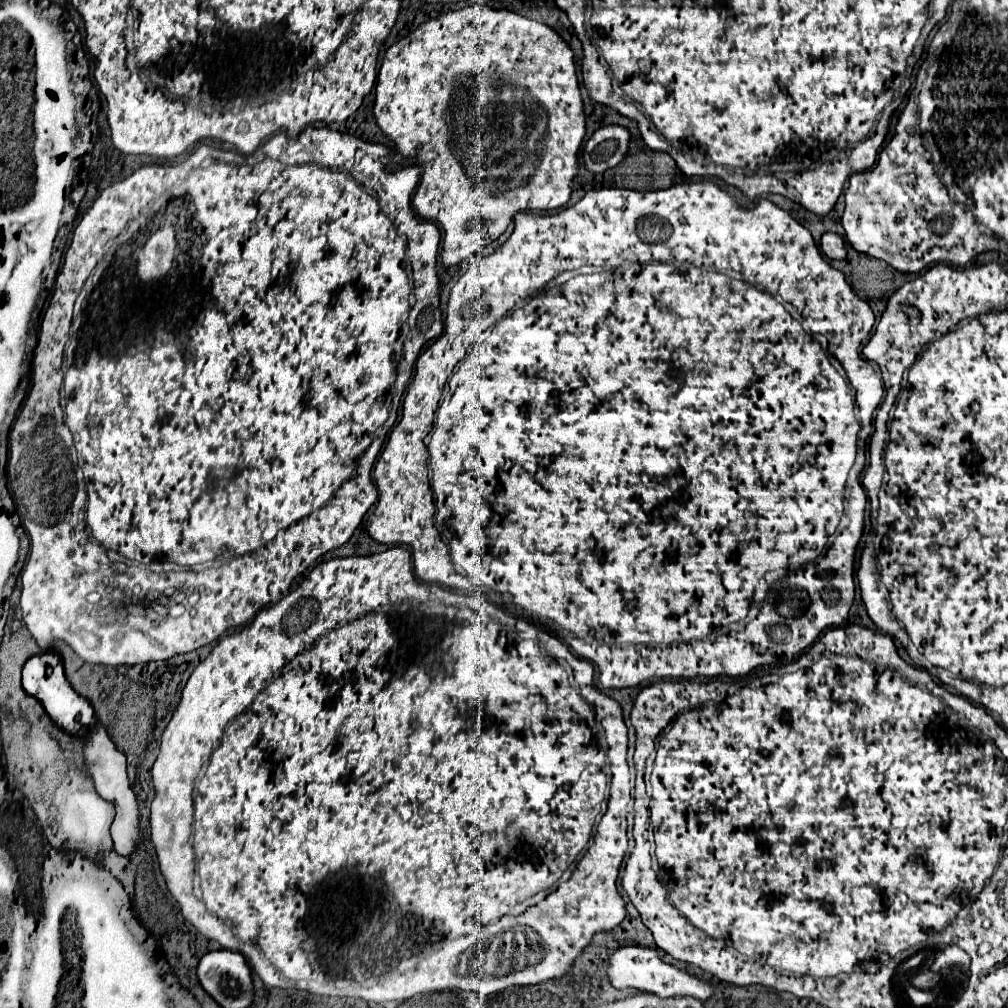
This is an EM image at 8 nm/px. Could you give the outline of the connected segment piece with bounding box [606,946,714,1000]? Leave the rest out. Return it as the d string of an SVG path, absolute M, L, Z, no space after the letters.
M620 946L618 950L614 950L608 956L608 970L606 976L610 980L610 984L616 990L626 990L626 988L634 988L634 990L642 990L642 992L652 992L658 998L670 998L676 994L688 994L694 996L698 1000L708 1000L714 994L714 988L710 982L700 980L692 974L688 974L686 970L680 970L672 964L666 964L656 950L646 948L646 946Z

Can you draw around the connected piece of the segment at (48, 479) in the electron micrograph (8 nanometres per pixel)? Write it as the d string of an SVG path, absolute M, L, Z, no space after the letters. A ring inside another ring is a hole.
M306 128L306 130L302 130L302 132L300 132L300 136L298 136L298 138L294 138L294 140L292 140L292 138L290 138L290 136L286 136L286 134L284 134L284 132L278 132L278 134L274 134L274 136L272 136L272 138L270 138L270 140L268 140L268 144L264 144L264 146L262 146L262 148L260 148L260 152L264 152L264 154L266 154L266 158L264 158L264 160L262 160L262 162L256 162L256 164L232 164L232 163L235 163L235 152L232 152L232 151L221 151L221 150L218 150L218 149L214 149L214 148L211 148L211 147L210 147L210 146L208 146L208 145L206 145L206 144L203 144L203 143L202 143L202 144L200 144L200 145L199 145L199 146L198 146L198 147L196 147L196 148L195 148L195 149L194 149L194 151L193 151L193 152L192 152L192 153L191 153L191 154L190 154L190 155L189 155L189 156L188 156L188 157L187 157L187 158L186 158L186 159L185 159L185 160L184 160L184 161L183 161L183 159L181 159L181 157L182 157L182 158L183 158L183 156L182 156L182 155L185 155L185 154L180 154L180 156L176 156L176 158L171 158L171 159L170 159L170 160L166 160L166 159L162 159L162 158L161 158L161 159L157 159L157 158L155 158L155 157L154 157L154 156L148 156L148 155L145 155L145 154L143 154L143 155L129 155L129 154L124 154L124 153L123 153L123 152L120 152L120 151L119 151L119 150L118 150L118 149L116 149L116 148L115 148L115 150L117 150L117 152L118 152L118 153L116 153L116 160L138 160L138 158L140 158L140 162L142 162L142 164L136 164L136 170L134 170L134 172L132 172L132 174L128 174L128 176L126 176L126 178L124 178L124 180L120 180L120 182L116 182L116 184L112 184L112 186L110 186L110 188L106 188L106 190L104 190L104 192L102 192L102 194L100 194L100 196L98 196L98 198L96 198L96 202L94 202L94 204L92 204L92 208L90 208L90 210L88 210L88 212L86 212L86 214L84 214L84 218L82 218L82 220L80 220L80 224L78 224L78 226L76 226L76 230L74 230L74 236L72 236L72 242L70 242L70 248L68 248L68 252L66 252L66 256L64 256L64 266L62 266L62 270L60 270L60 274L58 274L58 278L56 278L56 284L54 284L54 294L52 294L52 300L50 300L50 306L48 306L48 310L46 310L46 314L44 314L44 320L42 320L42 328L40 328L40 336L38 336L38 346L36 346L36 352L34 352L34 364L32 364L32 370L34 370L34 374L32 374L32 388L30 388L30 392L28 392L28 398L26 398L26 402L24 402L24 404L22 404L22 412L20 412L20 414L18 414L18 420L16 420L16 422L14 422L14 426L12 426L12 432L10 432L10 446L12 446L12 452L18 452L18 456L20 456L20 458L18 458L18 460L10 460L10 464L8 464L8 486L10 486L10 492L12 492L12 498L16 498L16 500L14 500L14 504L18 504L18 506L16 506L16 510L18 510L18 516L20 516L20 520L22 520L22 526L24 526L24 530L26 530L26 532L28 532L28 536L30 536L30 558L28 558L28 562L26 562L26 566L24 566L24 570L22 570L22 598L20 598L20 606L22 606L22 612L24 612L24 622L26 622L26 626L28 626L28 630L30 630L30 634L32 634L32 638L34 638L34 640L36 640L36 642L38 642L38 644L40 644L40 648L42 648L42 650L48 650L48 648L50 648L50 646L52 646L52 642L54 642L54 640L62 640L62 642L66 642L66 644L68 644L68 646L70 646L70 648L72 648L72 650L74 650L74 652L76 652L76 654L78 654L78 656L80 656L80 658L82 658L82 660L84 660L84 662L90 662L90 664L106 664L106 666L118 666L118 664L146 664L146 662L152 662L152 660L168 660L168 658L172 658L172 656L178 656L178 654L186 654L186 652L192 652L192 650L196 650L196 648L200 648L200 646L204 646L204 644L210 644L210 642L214 642L214 640L216 640L216 638L218 638L218 636L222 636L222 634L224 634L224 632L226 632L226 630L230 630L230 628L236 628L236 626L244 626L244 624L248 624L248 622L252 622L252 620L254 620L254 616L256 616L256 614L258 614L258 612L260 612L260 610L262 610L262 608L264 608L264 606L270 606L270 604L276 604L276 602L278 602L278 600L280 600L280 598L284 598L284 596L286 596L286 594L288 594L288 592L290 592L290 590L292 590L292 584L294 584L294 582L296 582L296 580L298 580L298 578L302 578L302 576L304 576L304 574L306 574L306 570L308 570L308 568L310 568L310 566L312 566L312 562L314 562L314 560L316 560L316 558L318 558L318 556L322 556L322 554L326 554L326 552L328 552L328 550L332 550L332 548L338 548L338 546L342 546L342 544L346 544L346 542L348 542L348 540L350 540L350 536L352 536L352 534L354 534L354 530L356 530L356 528L358 528L358 524L360 524L360 522L362 522L362 518L364 518L364 514L366 514L366 512L368 512L368 510L370 510L370 506L372 506L372 504L374 504L374 502L376 502L376 500L378 500L378 490L376 490L376 486L374 486L374 484L372 484L372 476L370 476L370 472L372 472L372 468L374 468L374 462L376 462L376 458L378 458L378 454L380 454L380 448L382 448L382 444L384 444L384 440L386 440L386 436L388 436L388 432L390 432L390 431L391 431L391 430L392 430L392 426L394 426L394 422L396 422L396 412L397 412L397 410L398 410L398 407L399 407L399 405L400 405L400 400L401 400L401 399L402 399L402 398L401 398L401 397L402 397L402 396L403 396L403 394L404 394L404 392L405 392L405 389L406 389L406 387L407 387L407 385L408 385L408 383L409 383L409 382L410 382L410 378L412 378L412 372L414 372L414 364L416 364L416 358L418 358L418 356L420 356L420 352L422 352L422 348L424 348L424 346L426 346L426 342L430 342L430 340L434 340L434 338L438 338L438 336L440 336L440 334L442 334L442 330L444 330L444 318L442 318L442 310L440 310L440 278L438 278L438 276L436 276L436 274L438 274L438 272L436 272L436 262L438 262L438 254L440 254L440 230L438 230L438 226L436 226L436 224L434 224L434 222L420 222L420 218L418 218L418 216L416 216L416 212L414 212L414 210L412 210L412 204L410 204L410 200L412 200L412 194L414 194L414 190L416 190L416 186L418 186L418 180L420 180L420 172L422 172L422 170L420 170L420 166L404 166L404 168L402 168L402 170L388 170L388 168L386 168L386 164L384 164L384 160L386 160L386 158L388 158L388 156L390 156L390 150L388 150L388 148L386 148L386 146L384 146L384 144L374 144L374 142L364 142L364 140L360 140L360 138L354 138L354 136L348 136L348 134L342 134L342 132L336 132L336 130L328 130L328 128ZM207 156L211 156L211 157L214 157L214 158L216 158L216 159L219 159L219 160L220 160L220 161L221 161L221 162L220 162L220 164L210 164L210 157L207 157ZM182 194L184 194L184 206L180 206L180 222L178 222L178 220L166 220L166 216L164 216L164 224L162 224L162 222L160 222L160 224L158 224L158 220L154 220L154 218L156 218L156 216L154 216L154 210L156 210L156 208L154 208L154 202L156 202L156 196L164 196L164 198L178 198L178 196L182 196ZM142 226L144 226L144 232L146 232L146 244L148 244L148 248L150 248L150 258L152 258L152 262L154 262L154 268L152 268L152 272L146 272L146 274L152 274L152 276L142 276L142 274L144 274L144 272L142 272L142 264L140 264L140 268L138 268L138 264L136 264L136 260L138 260L138 258L142 258L142 256L138 256L138 254L136 254L136 252L134 252L134 250L132 250L132 242L142 242ZM404 256L406 256L406 257L407 257L407 258L410 258L410 263L411 263L411 266L412 266L412 280L413 280L413 281L414 281L414 288L412 288L412 296L410 296L410 278L408 278L408 272L406 272L406 270L402 270L402 260L404 260ZM98 262L100 262L100 264L102 264L102 266L100 266L100 276L98 276L98 280L96 280L96 284L94 284L94 290L92 290L92 294L90 294L90 298L88 298L88 302L86 302L86 308L84 308L84 316L82 316L82 322L80 322L80 326L76 326L76 328L72 328L72 332L70 332L70 324L72 324L72 308L74 308L74 302L76 302L76 299L77 299L77 298L78 298L78 294L80 294L80 290L82 290L82 286L84 286L84 282L86 282L86 278L88 278L88 276L90 276L90 272L92 272L92 268L95 268L95 267L96 267L96 264L98 264ZM348 264L356 264L356 294L352 294L352 278L348 278ZM62 356L64 356L64 368L68 368L68 370L66 370L66 376L64 376L64 374L62 374L62 370L60 370L60 368L62 368ZM62 378L64 378L64 400L66 400L66 406L64 406L64 412L66 412L66 426L70 426L70 432L72 432L72 436L74 436L74 446L76 446L76 450L78 450L78 464L80 464L80 468L82 468L82 470L80 470L80 468L78 468L78 464L76 464L76 454L72 454L72 452L70 452L70 448L68 448L68 446L66 446L66 442L62 442L62 438L60 438L60 434L58 434L58 428L62 428L62 426L64 426L64 412L62 412L62 410L60 410L60 388L62 388ZM240 498L242 498L242 508L230 508L230 514L226 514L226 504L240 504ZM84 506L86 506L86 516L88 516L88 526L90 526L90 530L92 530L92 536L94 536L94 538L96 538L96 540L98 540L98 542L100 542L100 544L102 544L102 546L104 546L104 548L108 548L108 550L114 550L114 552L118 552L118 554L122 554L122 556L126 556L126 558L128 558L128 560L134 560L134 562L142 562L142 564L148 564L148 562L156 562L156 560L164 560L164 562L178 562L178 564L180 564L180 618L172 618L172 616L167 616L167 614L168 614L168 613L167 613L167 611L146 611L146 610L147 610L147 609L149 609L149 608L150 608L150 607L149 607L149 606L150 606L150 605L152 605L152 604L158 604L158 605L162 605L162 606L165 606L165 605L166 605L166 604L167 604L167 603L168 603L168 600L169 600L169 597L168 597L168 596L166 596L166 595L164 595L164 592L165 592L165 591L166 591L166 592L167 592L167 593L169 593L169 592L170 592L170 591L171 591L171 594L173 594L173 587L172 587L172 586L171 586L171 585L172 585L172 584L173 584L173 583L172 583L172 578L171 578L171 577L170 577L170 576L167 576L167 575L166 575L166 574L157 574L157 573L153 573L153 572L149 572L149 571L146 571L146 570L144 570L144 569L143 569L143 566L142 566L142 568L141 568L141 569L142 569L142 570L141 570L141 576L129 576L129 574L128 574L128 567L127 567L127 566L126 566L126 564L125 564L125 563L122 563L122 562L115 562L115 563L112 563L112 562L111 562L111 561L110 561L110 560L109 560L109 558L108 558L108 556L107 556L107 551L106 551L106 550L105 550L105 549L104 549L104 548L102 548L102 546L100 546L100 544L98 544L98 542L96 542L96 540L94 540L94 538L92 538L92 536L90 536L90 532L88 532L88 526L86 526L86 524L84 524Z

